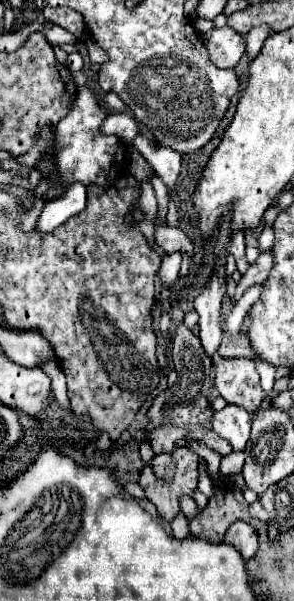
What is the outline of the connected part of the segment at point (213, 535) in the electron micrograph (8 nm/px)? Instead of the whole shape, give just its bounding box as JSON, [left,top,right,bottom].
[189,487,267,543]

